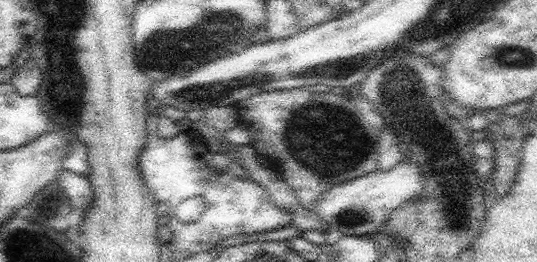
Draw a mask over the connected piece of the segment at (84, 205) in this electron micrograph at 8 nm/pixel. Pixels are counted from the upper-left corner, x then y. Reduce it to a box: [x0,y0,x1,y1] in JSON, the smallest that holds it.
[57,169,94,218]

